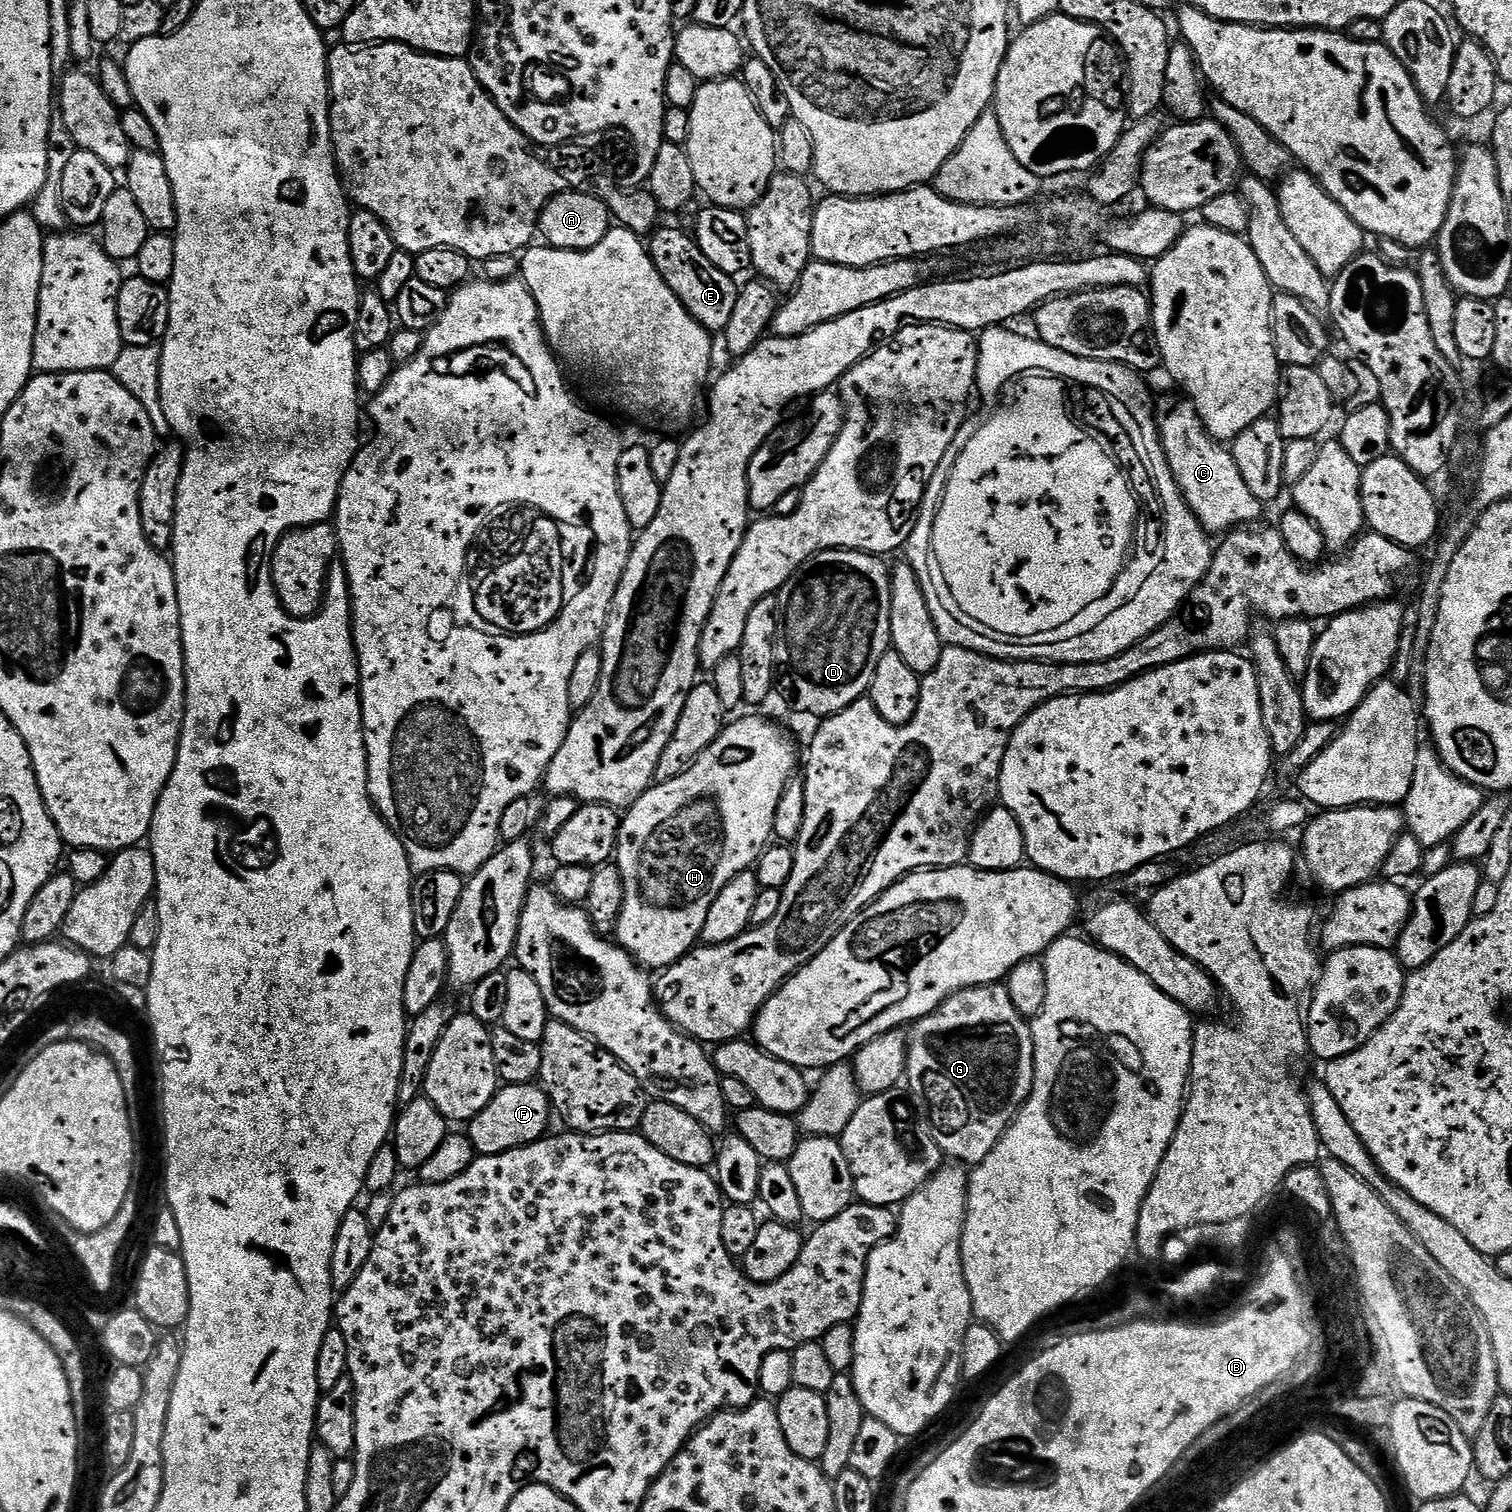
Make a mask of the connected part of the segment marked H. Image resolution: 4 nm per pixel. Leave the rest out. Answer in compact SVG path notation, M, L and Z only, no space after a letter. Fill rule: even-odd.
M744 716L741 720L734 721L733 724L731 721L718 739L686 771L678 774L678 778L670 778L670 782L661 784L653 783L652 787L647 788L623 813L620 821L620 841L616 843L614 863L624 878L625 895L620 917L616 919L614 925L614 936L621 947L628 949L636 957L638 964L650 970L653 970L652 968L663 970L669 968L671 964L678 963L685 954L697 947L702 937L702 926L706 926L706 914L710 914L710 906L714 906L714 898L718 898L720 891L737 874L751 869L773 839L774 814L778 810L778 802L782 798L784 787L787 786L789 780L793 779L792 770L795 766L797 769L798 760L796 764L794 748L778 725L771 724L770 721L763 720L760 716Z

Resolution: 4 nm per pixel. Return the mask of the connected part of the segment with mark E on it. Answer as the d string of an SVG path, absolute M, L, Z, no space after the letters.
M657 227L652 232L646 247L651 255L658 274L674 290L676 297L686 306L686 310L710 334L723 333L726 322L734 314L734 302L738 302L740 288L733 277L726 275L702 250L697 246L695 239L688 236L680 228Z

